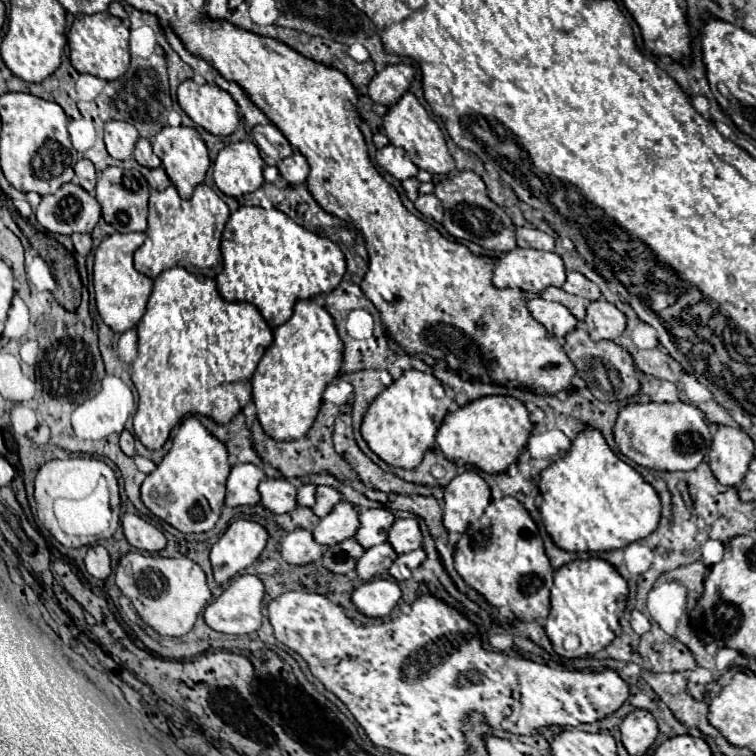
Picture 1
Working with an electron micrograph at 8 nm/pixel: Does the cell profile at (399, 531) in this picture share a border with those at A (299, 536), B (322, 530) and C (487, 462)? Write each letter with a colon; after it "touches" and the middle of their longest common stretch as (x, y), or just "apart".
A: apart
B: apart
C: apart

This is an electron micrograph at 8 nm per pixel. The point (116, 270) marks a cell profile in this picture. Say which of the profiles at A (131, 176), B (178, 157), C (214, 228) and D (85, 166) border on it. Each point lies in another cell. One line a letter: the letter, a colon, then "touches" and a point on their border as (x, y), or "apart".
A: touches (130, 231)
B: apart
C: touches (133, 260)
D: apart

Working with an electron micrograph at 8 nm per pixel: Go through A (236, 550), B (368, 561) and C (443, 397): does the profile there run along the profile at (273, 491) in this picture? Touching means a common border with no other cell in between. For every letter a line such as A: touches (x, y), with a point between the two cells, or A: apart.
A: apart
B: apart
C: apart

